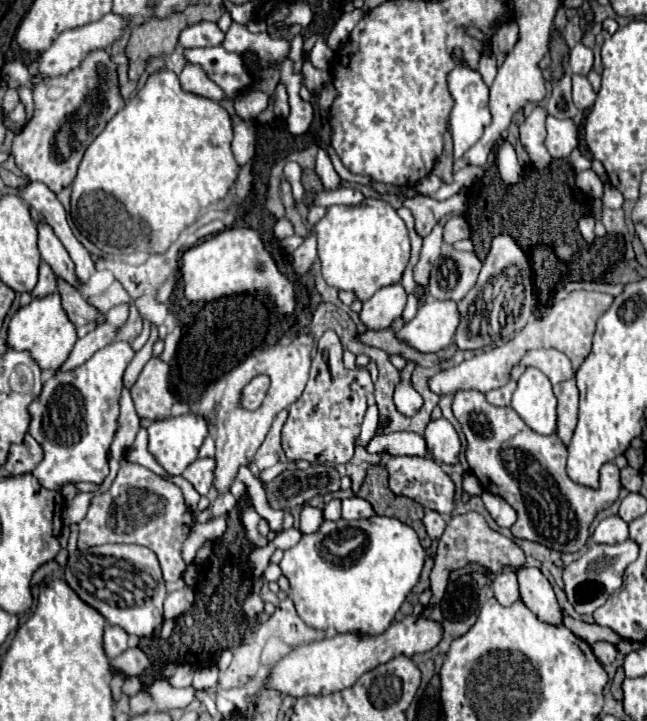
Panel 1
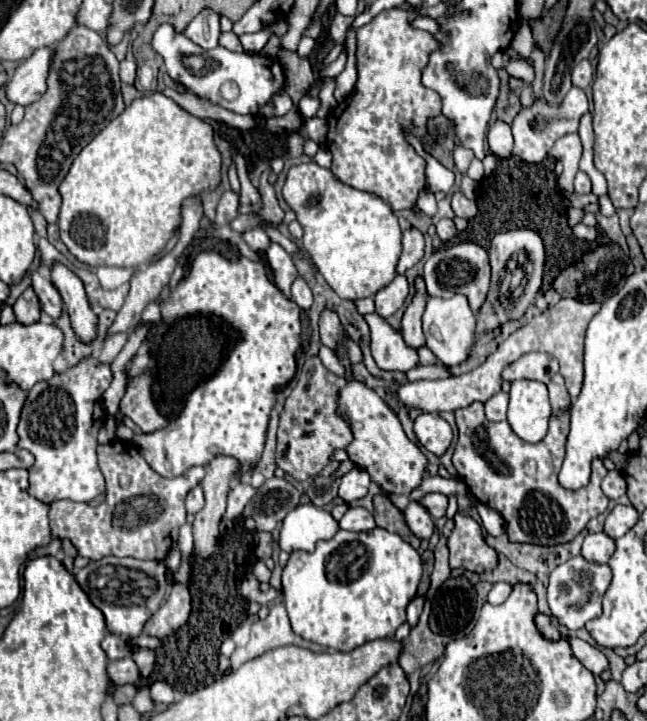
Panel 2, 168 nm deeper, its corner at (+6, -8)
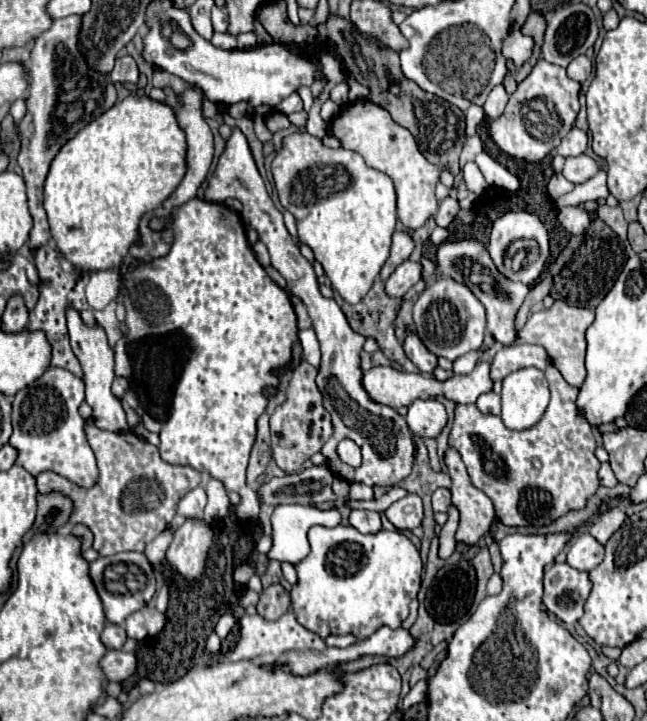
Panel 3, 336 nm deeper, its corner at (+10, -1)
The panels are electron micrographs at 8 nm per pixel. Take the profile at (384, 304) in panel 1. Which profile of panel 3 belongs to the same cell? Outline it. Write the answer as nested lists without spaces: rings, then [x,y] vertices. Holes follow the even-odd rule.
[[[404,261],[394,269],[394,273],[384,281],[384,291],[388,297],[402,297],[412,285],[420,281],[420,263]]]

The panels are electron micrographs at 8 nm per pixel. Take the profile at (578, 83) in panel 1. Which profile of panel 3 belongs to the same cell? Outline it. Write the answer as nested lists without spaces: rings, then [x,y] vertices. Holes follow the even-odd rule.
[[[540,59],[532,73],[518,85],[516,93],[510,97],[502,117],[490,125],[490,135],[494,143],[512,157],[532,163],[542,161],[574,127],[576,115],[580,111],[578,91],[580,83],[570,79],[566,75],[566,69]]]

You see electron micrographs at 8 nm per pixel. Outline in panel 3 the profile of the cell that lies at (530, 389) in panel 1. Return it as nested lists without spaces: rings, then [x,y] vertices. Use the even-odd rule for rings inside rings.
[[[528,367],[510,373],[502,385],[502,421],[508,429],[534,427],[550,401],[550,389],[540,369]]]

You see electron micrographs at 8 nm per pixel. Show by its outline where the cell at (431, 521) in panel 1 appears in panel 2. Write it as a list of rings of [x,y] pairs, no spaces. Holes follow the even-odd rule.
[[[410,502],[404,510],[404,518],[414,536],[418,536],[420,540],[430,540],[434,532],[434,520],[420,502]]]

